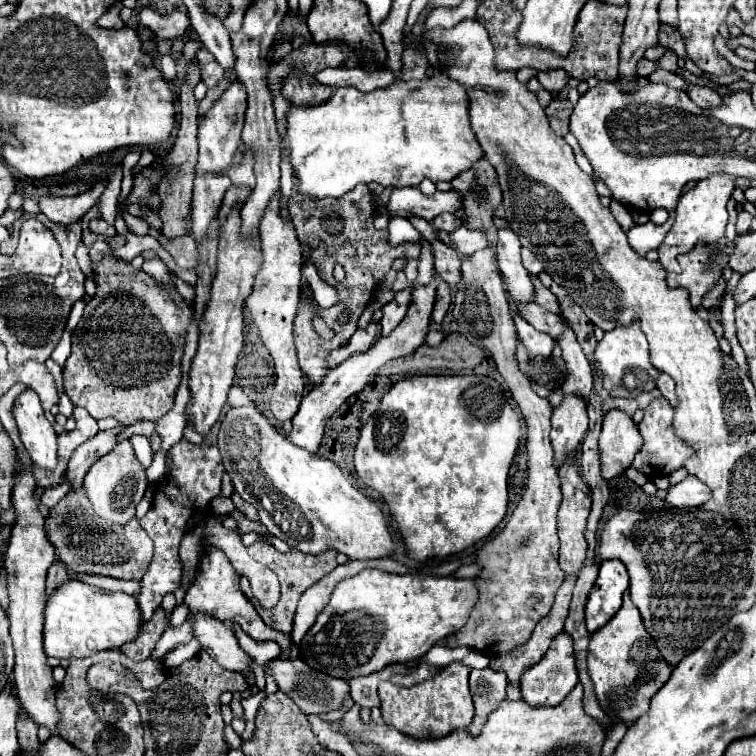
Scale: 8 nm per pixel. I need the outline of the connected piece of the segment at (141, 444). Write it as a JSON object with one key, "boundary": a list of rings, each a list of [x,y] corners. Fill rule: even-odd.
{"boundary":[[[135,435],[129,440],[135,450],[136,458],[143,465],[143,467],[147,469],[153,461],[153,454],[149,440],[142,435]]]}

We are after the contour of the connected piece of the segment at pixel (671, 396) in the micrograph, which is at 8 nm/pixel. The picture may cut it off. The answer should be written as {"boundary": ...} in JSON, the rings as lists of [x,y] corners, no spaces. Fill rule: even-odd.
{"boundary":[[[661,373],[661,375],[659,375],[659,381],[657,381],[657,387],[659,387],[661,395],[663,395],[673,407],[679,405],[679,399],[677,399],[677,393],[675,393],[675,383],[673,383],[673,379],[671,379],[669,375]]]}

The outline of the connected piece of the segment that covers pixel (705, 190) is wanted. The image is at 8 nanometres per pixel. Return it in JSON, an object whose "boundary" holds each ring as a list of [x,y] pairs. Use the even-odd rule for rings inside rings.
{"boundary":[[[713,173],[707,179],[701,179],[693,189],[689,189],[685,195],[681,195],[677,205],[677,217],[667,233],[665,241],[661,243],[659,251],[659,263],[665,267],[665,271],[679,273],[681,267],[677,263],[679,253],[687,253],[697,243],[715,243],[723,237],[725,225],[727,225],[727,201],[735,191],[735,175],[729,173]]]}

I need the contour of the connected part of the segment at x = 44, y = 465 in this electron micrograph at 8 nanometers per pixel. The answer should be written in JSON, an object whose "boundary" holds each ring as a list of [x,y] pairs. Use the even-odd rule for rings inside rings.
{"boundary":[[[27,389],[15,399],[13,417],[31,461],[41,469],[55,469],[59,461],[57,433],[43,415],[43,407],[33,389]]]}

